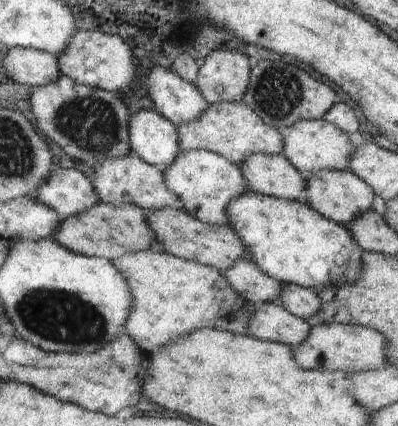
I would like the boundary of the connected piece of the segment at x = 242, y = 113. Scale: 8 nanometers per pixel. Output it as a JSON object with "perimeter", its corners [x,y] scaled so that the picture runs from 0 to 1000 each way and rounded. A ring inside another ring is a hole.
{"perimeter":[[[550,239],[520,246],[500,279],[442,298],[450,359],[485,352],[528,354],[563,369],[583,385],[601,387],[623,364],[701,362],[709,352],[696,303],[666,293],[638,261],[616,246],[616,239]]]}

